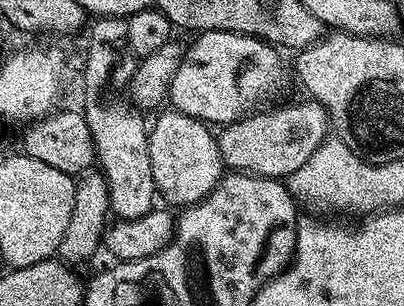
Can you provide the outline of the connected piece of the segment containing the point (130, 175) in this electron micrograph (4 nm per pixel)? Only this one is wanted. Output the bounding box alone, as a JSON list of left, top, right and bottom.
[83,18,159,219]

